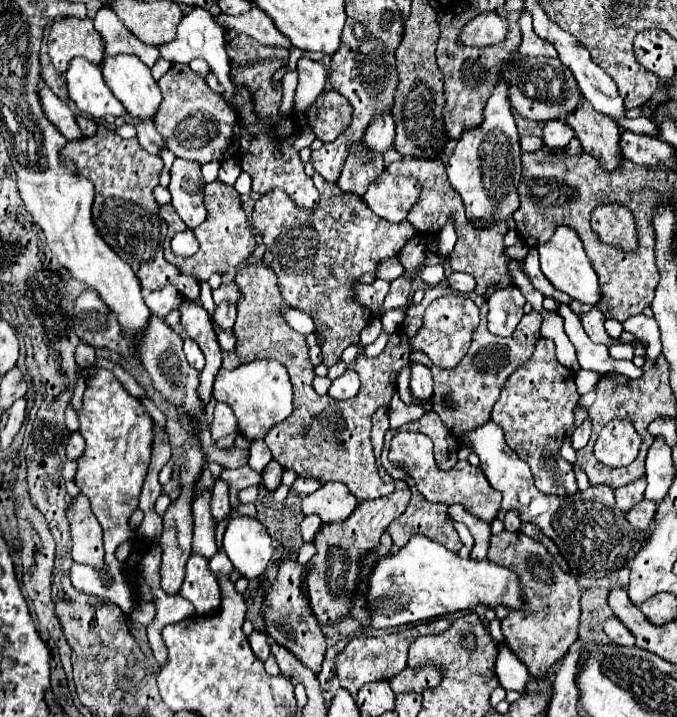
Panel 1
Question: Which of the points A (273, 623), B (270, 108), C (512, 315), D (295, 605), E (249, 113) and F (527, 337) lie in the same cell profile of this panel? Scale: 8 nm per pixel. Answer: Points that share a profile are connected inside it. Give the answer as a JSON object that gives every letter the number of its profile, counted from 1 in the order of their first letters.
{"A":1,"B":2,"C":3,"D":1,"E":2,"F":4}

